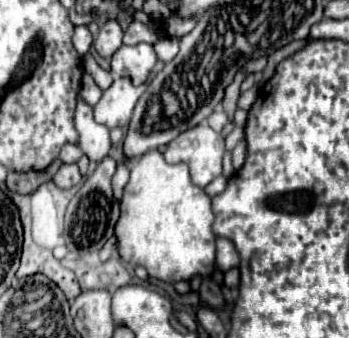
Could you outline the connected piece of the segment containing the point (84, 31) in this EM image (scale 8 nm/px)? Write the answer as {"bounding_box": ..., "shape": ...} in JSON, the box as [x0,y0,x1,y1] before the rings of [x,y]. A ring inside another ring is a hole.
{"bounding_box":[73,24,93,56],"shape":[[[83,24],[83,26],[75,26],[75,32],[73,32],[73,46],[75,50],[83,56],[89,52],[89,46],[93,42],[93,36],[89,32],[89,28]]]}

